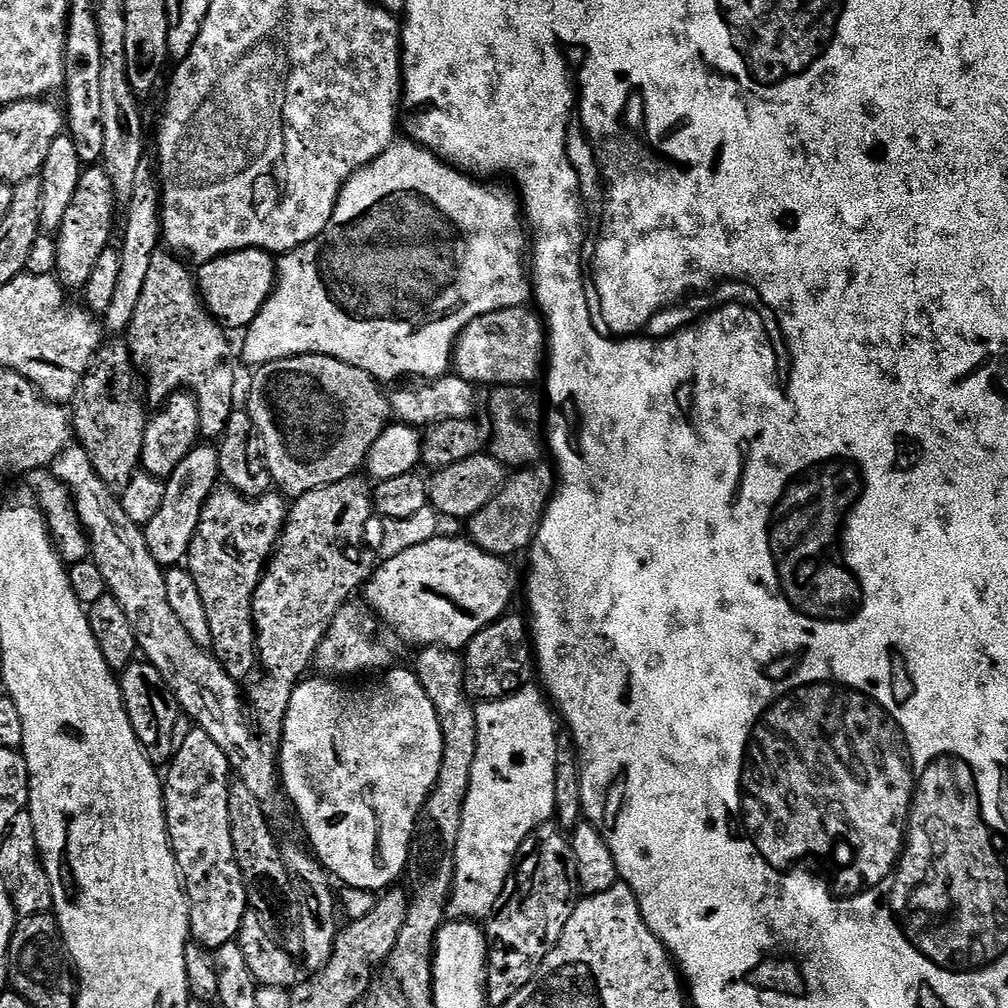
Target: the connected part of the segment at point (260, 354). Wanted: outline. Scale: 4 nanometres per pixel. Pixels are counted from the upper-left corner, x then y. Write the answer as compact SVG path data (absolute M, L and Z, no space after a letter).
M393 143L373 164L360 169L349 178L340 192L328 229L319 240L311 240L301 248L285 252L279 257L275 289L254 322L246 329L248 337L244 340L244 356L252 366L285 360L291 356L329 356L350 366L358 366L358 370L366 370L366 374L370 374L378 382L400 380L403 376L420 376L416 378L431 382L449 375L454 364L456 341L460 339L460 332L467 324L486 314L497 312L500 308L519 308L529 303L530 272L529 269L528 272L524 269L524 255L528 248L530 252L530 236L522 219L521 201L517 197L516 201L510 193L503 192L500 188L488 189L475 184L468 177L471 175L457 170L447 159L437 156L423 144L400 143Z

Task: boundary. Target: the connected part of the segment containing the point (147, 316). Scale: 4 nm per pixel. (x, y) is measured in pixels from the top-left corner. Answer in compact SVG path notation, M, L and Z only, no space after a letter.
M158 250L154 258L150 258L150 274L146 274L146 286L142 286L134 318L126 333L126 343L132 352L132 363L146 381L147 399L153 405L156 403L156 406L160 406L176 392L187 390L192 393L200 408L200 436L205 441L216 442L223 437L228 419L234 411L232 395L236 392L236 368L232 365L232 348L228 345L229 333L205 308L204 301L200 299L197 277L193 273L191 276L184 269L183 262L185 263L179 255L168 250Z

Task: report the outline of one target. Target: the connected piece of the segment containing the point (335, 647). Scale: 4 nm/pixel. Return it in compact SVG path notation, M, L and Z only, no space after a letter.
M352 602L345 603L336 611L336 619L328 626L328 633L324 635L324 640L321 641L316 648L314 657L314 668L317 668L317 673L323 674L328 678L340 678L336 676L356 676L359 672L376 672L387 670L393 667L392 648L376 633L377 617L373 615L367 607L355 608Z

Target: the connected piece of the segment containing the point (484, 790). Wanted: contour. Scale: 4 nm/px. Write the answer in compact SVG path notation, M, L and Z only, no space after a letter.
M525 686L512 696L476 708L478 742L456 843L456 875L450 893L453 917L487 917L505 895L522 842L535 828L553 819L555 719L553 705L536 686Z

